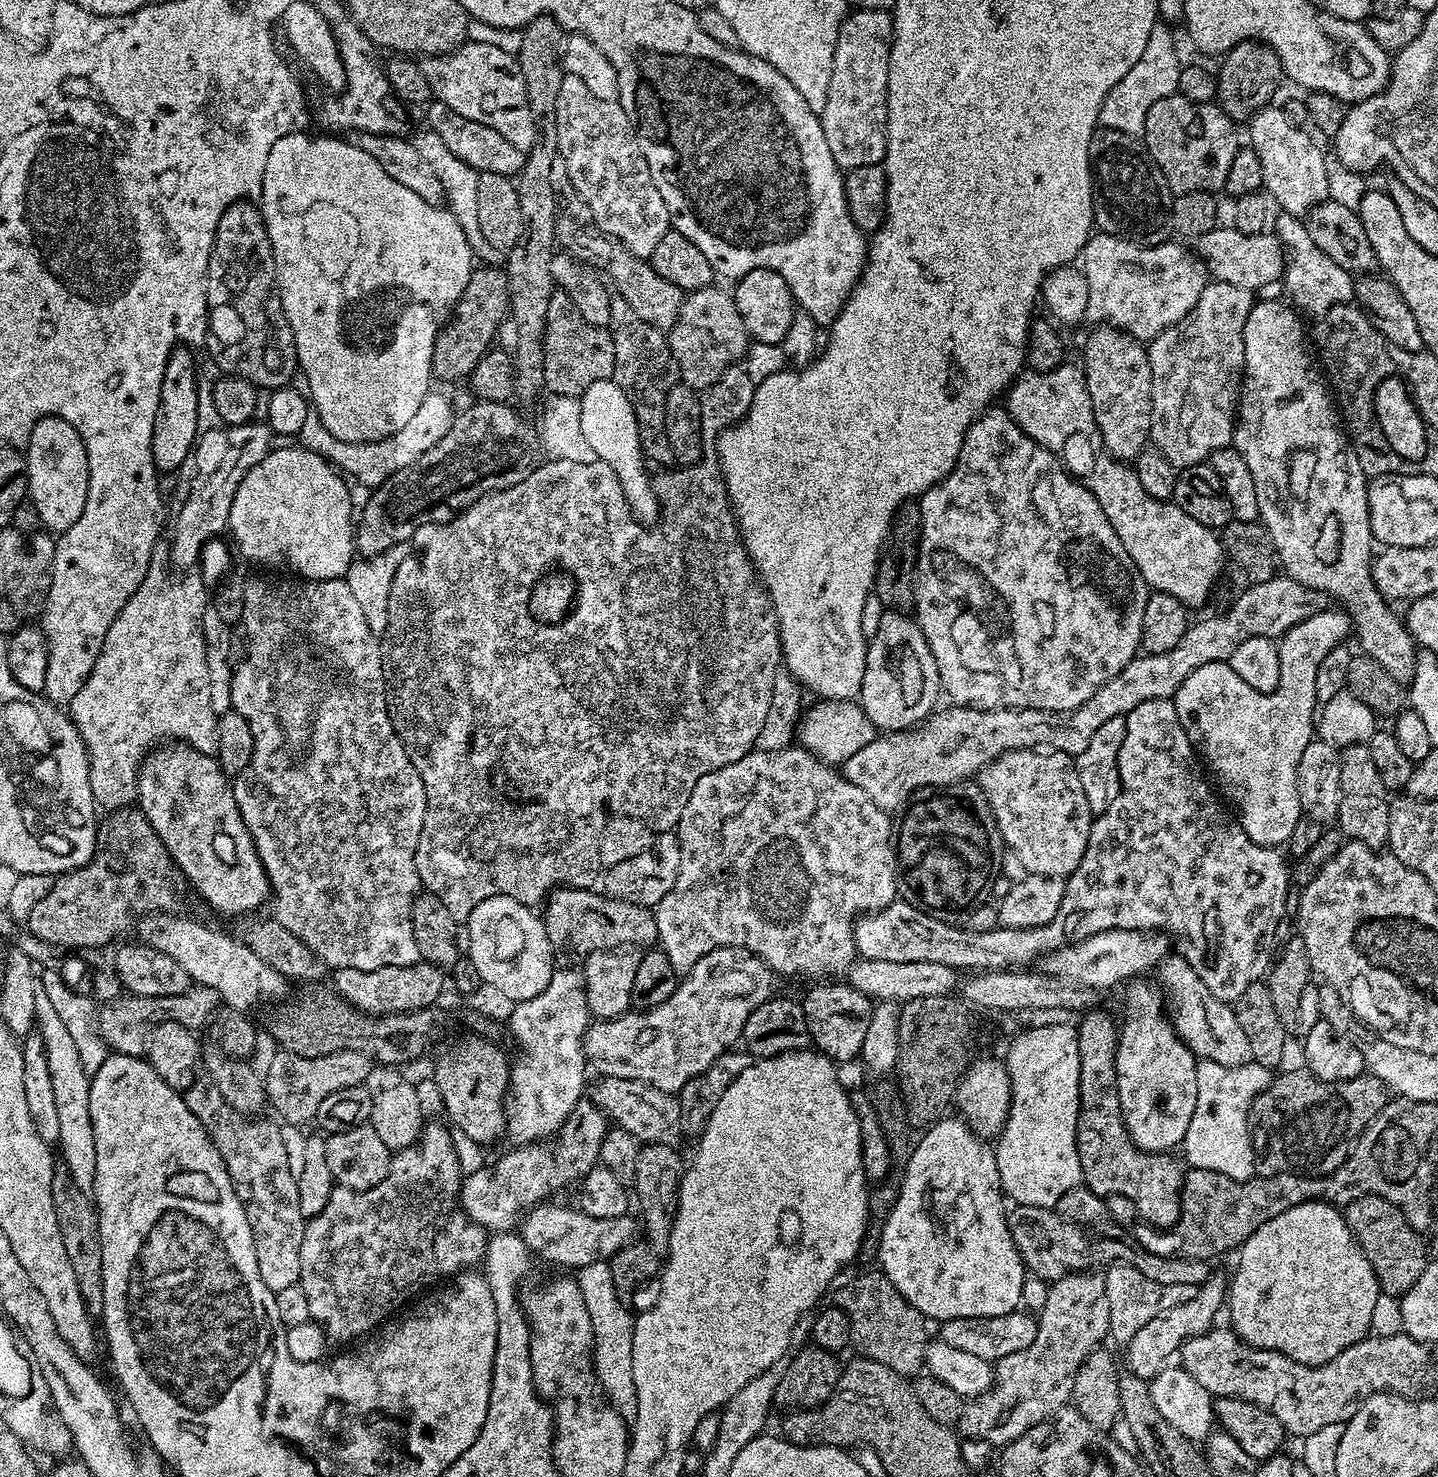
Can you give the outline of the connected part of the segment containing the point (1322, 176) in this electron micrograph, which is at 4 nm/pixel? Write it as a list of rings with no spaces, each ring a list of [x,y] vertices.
[[[1277,106],[1263,108],[1248,122],[1250,146],[1262,162],[1263,189],[1279,205],[1281,211],[1292,216],[1305,217],[1314,205],[1329,199],[1330,174],[1326,160],[1317,144],[1293,122],[1285,109]]]

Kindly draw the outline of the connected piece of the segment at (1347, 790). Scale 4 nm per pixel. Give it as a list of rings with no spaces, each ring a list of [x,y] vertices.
[[[1351,744],[1340,749],[1340,765],[1342,766],[1342,802],[1338,806],[1336,820],[1338,827],[1348,840],[1356,840],[1368,848],[1383,849],[1390,838],[1390,793],[1378,778],[1378,770],[1374,767],[1374,758],[1370,758],[1367,744]]]

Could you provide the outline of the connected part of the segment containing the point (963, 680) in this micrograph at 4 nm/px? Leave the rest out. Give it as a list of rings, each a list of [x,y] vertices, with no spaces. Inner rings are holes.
[[[993,406],[989,408],[987,412],[983,412],[968,427],[968,433],[964,435],[962,450],[958,454],[958,462],[954,466],[954,470],[950,470],[950,474],[946,478],[942,478],[942,482],[938,482],[930,490],[926,490],[923,496],[919,497],[918,507],[920,509],[920,558],[916,561],[916,606],[914,619],[919,624],[922,634],[926,638],[926,642],[936,659],[943,695],[945,697],[949,696],[952,699],[949,701],[953,705],[981,708],[982,710],[994,710],[995,708],[1041,708],[1044,712],[1068,712],[1071,708],[1082,706],[1082,702],[1089,700],[1102,685],[1110,682],[1110,678],[1114,678],[1114,674],[1121,672],[1131,660],[1136,659],[1141,651],[1142,614],[1146,614],[1146,602],[1150,595],[1147,582],[1142,578],[1134,558],[1130,558],[1130,554],[1126,554],[1126,546],[1122,546],[1114,526],[1110,526],[1106,514],[1102,514],[1102,506],[1098,506],[1098,498],[1094,498],[1094,494],[1090,494],[1090,490],[1086,485],[1069,476],[1067,468],[1060,463],[1059,456],[1054,455],[1050,450],[1046,450],[1038,442],[1034,442],[1034,438],[1026,435],[1013,422],[1011,416],[1008,415],[1003,407]]]

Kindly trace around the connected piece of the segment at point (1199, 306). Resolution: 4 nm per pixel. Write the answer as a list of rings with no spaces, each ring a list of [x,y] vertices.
[[[1212,280],[1202,290],[1198,302],[1179,324],[1162,330],[1146,347],[1152,375],[1151,443],[1176,469],[1205,463],[1219,448],[1232,444],[1234,421],[1238,416],[1238,397],[1244,378],[1246,342],[1244,327],[1254,303],[1253,289]]]

